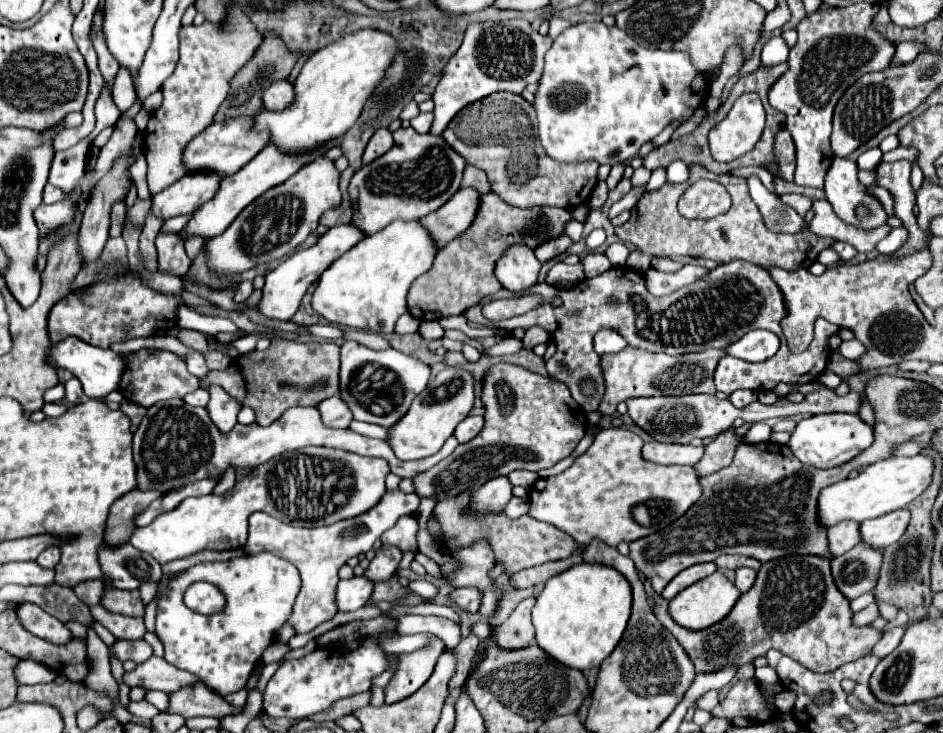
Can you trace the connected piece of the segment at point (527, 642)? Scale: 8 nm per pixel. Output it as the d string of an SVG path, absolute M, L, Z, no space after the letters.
M535 598L523 600L513 614L507 618L505 624L499 626L497 632L497 644L499 648L515 650L515 648L529 648L535 640L535 630L531 624L531 608L535 604Z

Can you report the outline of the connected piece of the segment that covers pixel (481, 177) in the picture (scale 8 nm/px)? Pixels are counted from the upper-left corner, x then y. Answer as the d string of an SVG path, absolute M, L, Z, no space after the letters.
M467 164L465 172L463 172L463 184L461 188L475 188L479 194L487 194L489 192L489 182L483 170Z

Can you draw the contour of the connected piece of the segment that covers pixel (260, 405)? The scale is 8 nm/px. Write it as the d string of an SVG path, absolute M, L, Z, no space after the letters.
M273 340L265 352L249 352L237 356L223 372L209 372L201 386L219 384L243 406L251 406L261 426L269 426L291 406L317 406L325 398L339 392L339 346L301 344L295 340Z

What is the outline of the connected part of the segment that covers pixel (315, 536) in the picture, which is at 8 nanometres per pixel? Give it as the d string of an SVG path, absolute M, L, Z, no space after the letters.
M401 490L385 492L383 502L371 508L371 512L351 518L351 520L341 520L329 526L319 526L319 528L297 528L291 524L285 524L281 520L275 520L273 516L265 512L255 512L249 516L249 540L245 544L245 554L259 554L259 552L271 552L287 562L291 562L299 574L301 574L301 590L295 600L295 608L287 620L289 626L297 634L309 634L315 630L319 624L331 620L337 614L337 606L333 600L337 582L339 582L339 568L353 556L369 552L375 544L377 538L385 530L389 530L399 516L403 514L415 514L419 508L419 496L417 494L405 494Z

